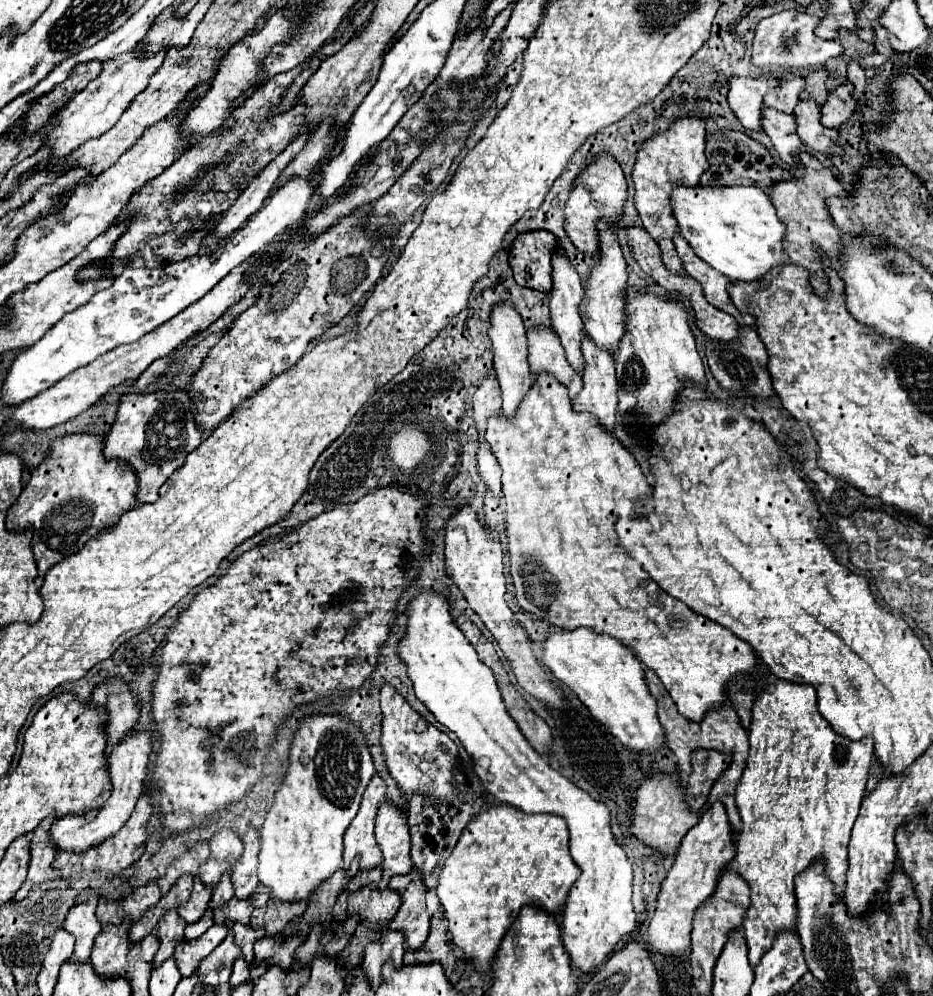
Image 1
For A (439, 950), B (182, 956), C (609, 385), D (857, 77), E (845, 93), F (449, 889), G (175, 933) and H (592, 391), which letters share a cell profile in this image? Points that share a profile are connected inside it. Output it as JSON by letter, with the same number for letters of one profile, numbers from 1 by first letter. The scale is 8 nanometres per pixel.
{"A":1,"B":2,"C":3,"D":4,"E":5,"F":6,"G":7,"H":3}

